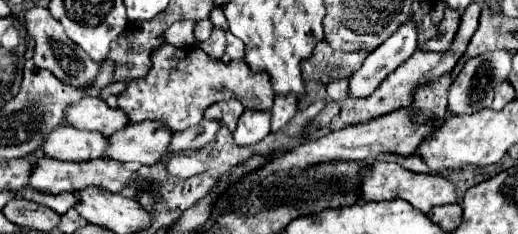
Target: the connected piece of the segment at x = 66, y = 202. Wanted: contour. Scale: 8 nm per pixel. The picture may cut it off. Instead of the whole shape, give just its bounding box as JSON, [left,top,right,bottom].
[26,188,76,214]

